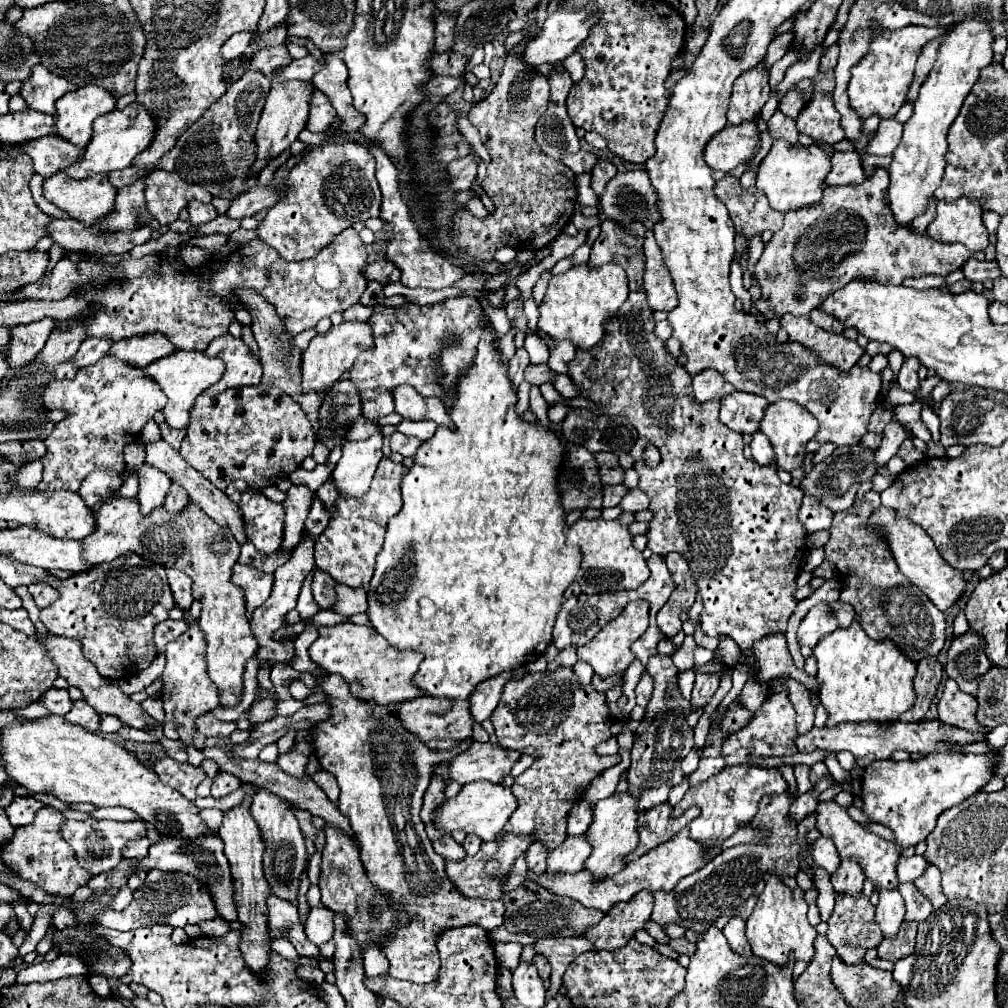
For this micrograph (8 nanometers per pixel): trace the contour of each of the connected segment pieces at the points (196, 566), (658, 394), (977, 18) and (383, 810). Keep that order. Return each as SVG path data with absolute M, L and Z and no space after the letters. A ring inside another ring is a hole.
M113 498L111 502L103 504L95 512L95 516L97 516L97 530L93 532L93 536L87 536L85 540L81 540L85 544L85 560L89 560L89 564L97 566L103 562L111 562L127 552L133 552L133 554L145 558L149 564L161 564L165 568L171 568L171 562L173 562L175 568L179 568L187 576L191 576L193 598L203 604L199 626L205 632L205 640L207 640L205 658L207 658L209 678L217 684L217 688L221 692L221 706L227 706L227 708L237 706L243 698L245 660L257 652L259 644L257 644L257 638L249 626L247 616L245 616L245 594L237 584L231 582L231 568L239 560L241 546L237 544L237 540L233 538L229 528L221 528L217 522L213 522L213 518L209 518L195 504L189 504L183 512L177 512L177 514L167 512L163 506L159 506L149 516L143 516L139 510L137 498Z
M605 220L601 224L601 234L593 244L589 266L599 262L617 262L623 266L629 278L629 298L621 308L621 314L605 322L603 340L589 352L577 348L577 356L569 362L571 380L579 388L583 398L593 400L603 408L605 414L621 414L629 418L635 426L639 438L637 448L631 448L635 458L635 470L639 474L639 488L651 498L649 510L655 518L649 522L649 548L657 556L667 552L679 552L687 558L699 586L699 596L703 600L701 628L707 636L731 636L739 648L751 650L753 644L769 634L785 634L787 620L797 606L797 574L801 570L801 558L807 552L805 536L807 530L799 522L797 514L801 508L803 492L791 484L783 484L777 476L775 460L771 464L757 464L743 456L741 434L725 428L719 422L719 402L697 402L693 396L689 372L667 352L665 340L655 336L653 310L649 308L647 294L643 288L643 238L627 234L621 224ZM653 444L661 452L661 462L657 468L649 470L645 466L643 452Z
M979 8L977 14L967 16L961 24L953 26L939 46L937 60L927 80L919 90L919 98L913 108L913 116L903 126L903 138L893 152L893 162L889 166L891 184L891 212L895 222L907 224L915 216L927 210L927 204L933 198L933 192L939 188L943 172L945 172L945 152L947 152L947 130L953 124L955 116L973 84L979 78L979 70L989 66L993 60L993 28L991 14L987 8Z
M319 668L319 672L321 680L317 680L317 686L325 694L331 712L325 722L309 728L315 742L313 752L321 766L339 782L341 794L337 808L351 820L357 832L361 860L369 872L369 880L373 880L375 888L391 892L395 910L405 910L415 918L409 926L399 928L397 936L387 940L381 948L391 964L389 976L417 984L435 982L441 968L435 940L441 930L459 924L479 924L489 932L503 924L505 914L503 900L465 900L453 884L449 884L445 860L435 854L419 818L423 794L435 766L465 752L473 744L473 738L449 750L429 750L401 724L393 706L361 700L349 692L349 684L341 676L329 674L323 668ZM383 794L387 794L387 806Z

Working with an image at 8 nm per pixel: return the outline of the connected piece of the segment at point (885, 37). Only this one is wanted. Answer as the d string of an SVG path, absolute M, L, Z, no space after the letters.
M905 26L899 30L875 30L875 38L869 46L869 54L851 68L849 82L849 98L851 106L865 120L871 114L879 114L881 118L893 118L905 102L909 84L913 80L913 68L921 48L943 34L941 28L925 28L925 26Z

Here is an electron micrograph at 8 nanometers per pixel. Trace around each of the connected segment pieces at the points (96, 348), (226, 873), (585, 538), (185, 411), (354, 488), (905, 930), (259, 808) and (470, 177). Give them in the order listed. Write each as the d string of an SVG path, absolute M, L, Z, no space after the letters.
M89 336L89 338L81 344L81 348L79 348L77 354L73 356L73 360L75 360L75 364L77 364L79 368L85 368L85 366L89 366L89 364L95 364L99 358L103 358L103 356L109 352L111 346L113 346L113 342L111 342L109 338Z
M205 836L205 840L201 840L201 844L185 844L185 840L165 840L165 838L161 838L161 842L151 846L149 854L137 866L129 866L129 860L123 860L121 868L113 870L113 874L103 872L99 876L93 876L87 882L87 886L91 890L109 888L111 884L113 884L113 887L121 888L121 886L127 884L127 878L141 868L145 868L145 872L149 872L153 868L159 868L159 870L165 870L165 872L185 872L185 874L197 876L197 880L205 880L205 884L209 884L209 892L213 892L213 900L217 900L217 910L221 912L221 916L229 922L237 920L237 910L235 910L235 904L233 904L233 888L231 888L231 870L229 870L229 862L223 854L223 844L217 836Z
M581 518L567 530L567 544L581 546L583 562L575 580L579 582L585 594L631 590L649 578L647 562L643 554L633 546L633 534L629 532L629 526L621 524L619 520L605 522L603 518L595 520Z
M179 350L173 356L165 356L153 364L149 364L149 368L145 372L151 380L155 380L161 386L161 390L167 396L167 406L163 410L167 424L171 428L185 430L189 426L189 416L191 416L191 408L195 404L195 398L221 380L221 376L225 372L225 364L219 358L209 358L205 352Z
M375 432L363 442L345 442L343 456L333 470L341 496L363 496L369 490L375 468L383 458L383 434Z
M903 922L901 930L895 938L883 938L883 942L877 946L877 952L883 960L897 962L913 952L917 936L917 924L915 922Z
M259 790L251 804L251 816L255 818L261 836L265 840L265 856L263 856L263 870L267 876L267 882L271 886L271 894L285 898L289 902L297 902L297 890L299 890L299 876L303 868L307 866L307 850L303 842L303 834L299 830L299 822L289 808L287 800L281 796L275 796L269 790Z
M467 154L463 158L455 158L453 162L447 164L449 176L451 176L451 186L455 190L469 190L473 186L473 180L477 178L477 156Z

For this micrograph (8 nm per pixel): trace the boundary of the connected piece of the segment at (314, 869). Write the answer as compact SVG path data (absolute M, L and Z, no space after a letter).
M315 852L315 856L309 862L309 880L311 880L311 884L319 882L319 870L321 870L321 854Z

